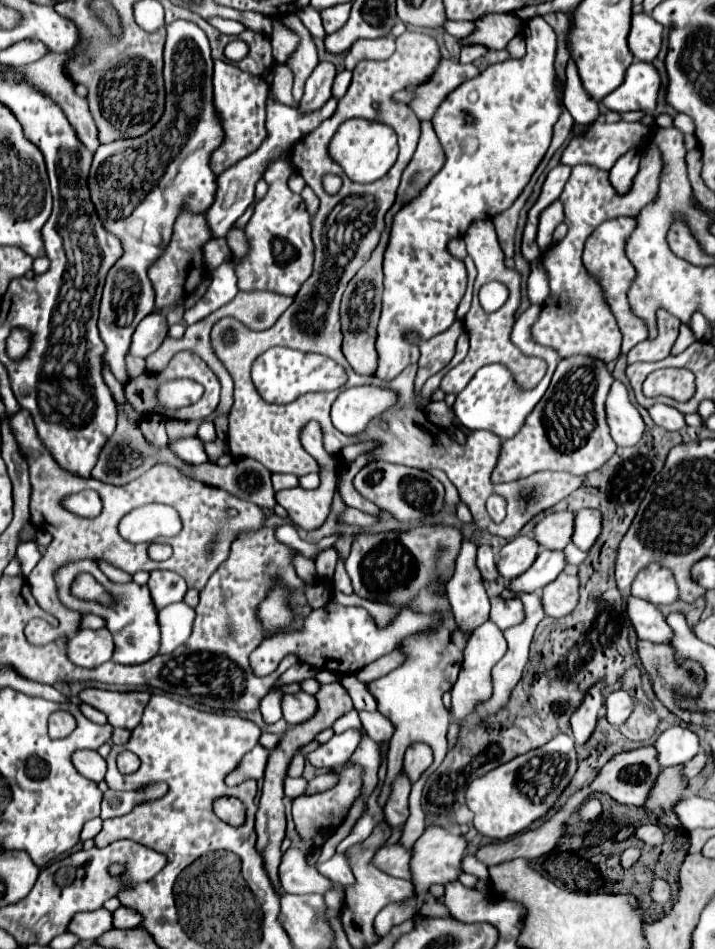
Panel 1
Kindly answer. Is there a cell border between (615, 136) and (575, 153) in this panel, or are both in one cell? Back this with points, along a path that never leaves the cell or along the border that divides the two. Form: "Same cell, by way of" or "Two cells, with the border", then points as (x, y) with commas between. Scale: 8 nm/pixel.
Same cell, by way of (609, 153)

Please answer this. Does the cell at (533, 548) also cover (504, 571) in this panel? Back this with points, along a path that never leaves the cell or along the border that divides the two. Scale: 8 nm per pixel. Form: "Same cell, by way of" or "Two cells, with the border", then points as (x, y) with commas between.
Same cell, by way of (519, 559)

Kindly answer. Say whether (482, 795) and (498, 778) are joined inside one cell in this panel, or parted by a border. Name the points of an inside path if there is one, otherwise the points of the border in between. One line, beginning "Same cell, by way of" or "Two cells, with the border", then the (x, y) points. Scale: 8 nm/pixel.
Same cell, by way of (488, 786)

